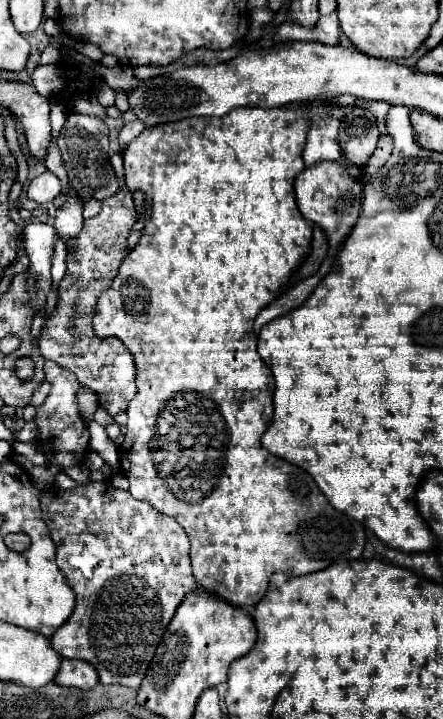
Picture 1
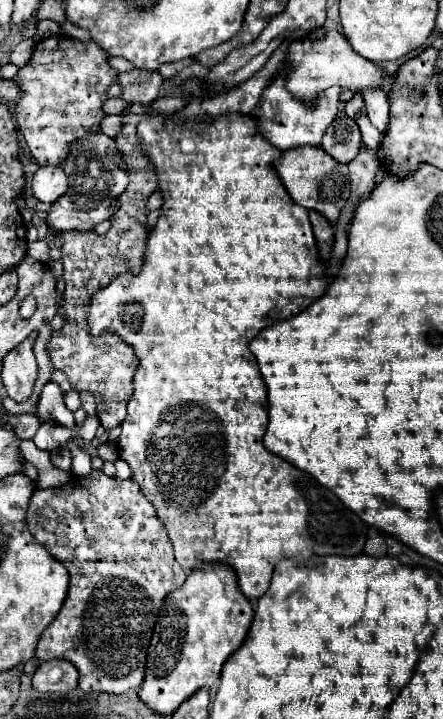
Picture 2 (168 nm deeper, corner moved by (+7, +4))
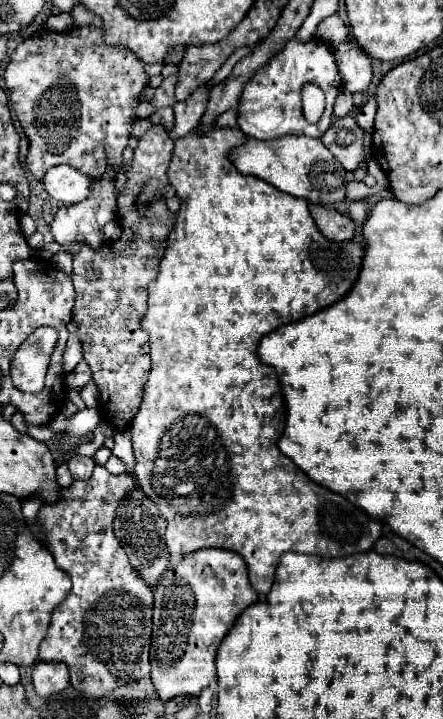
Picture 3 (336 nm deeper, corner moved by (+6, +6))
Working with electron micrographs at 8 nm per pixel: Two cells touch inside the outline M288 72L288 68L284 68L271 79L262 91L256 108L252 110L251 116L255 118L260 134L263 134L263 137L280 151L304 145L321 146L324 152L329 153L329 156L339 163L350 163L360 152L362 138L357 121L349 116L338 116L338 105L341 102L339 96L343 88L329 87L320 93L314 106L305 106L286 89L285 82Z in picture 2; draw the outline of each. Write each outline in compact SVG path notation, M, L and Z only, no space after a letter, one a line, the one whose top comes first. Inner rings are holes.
M284 68L271 79L268 86L262 91L251 116L255 118L260 134L263 134L263 137L267 138L268 142L280 151L299 148L304 145L320 146L326 128L330 126L339 113L338 105L341 102L339 96L343 88L339 86L329 87L320 93L314 106L305 106L286 89L285 82L288 72L288 68Z
M337 115L326 128L320 146L336 161L347 164L360 152L361 142L361 131L357 121L349 116Z

